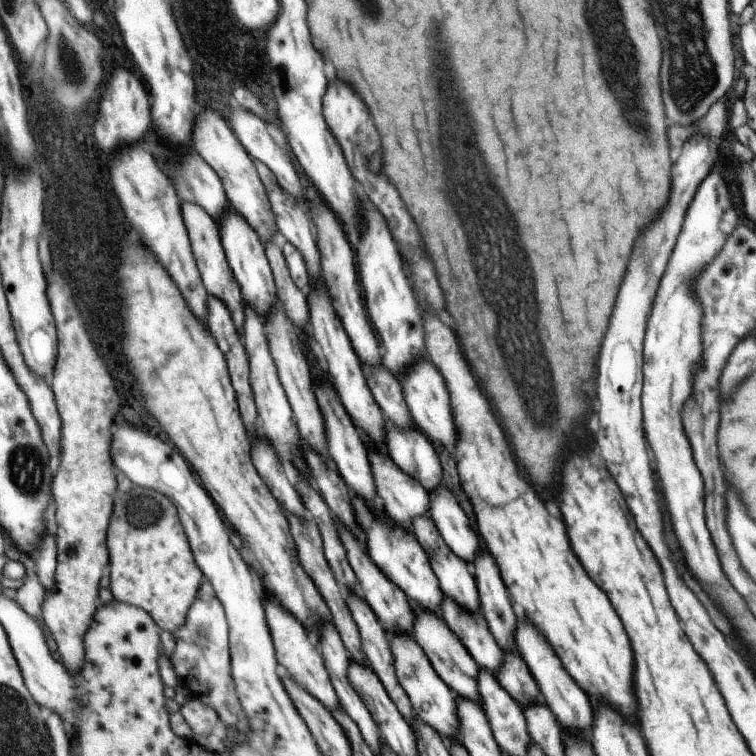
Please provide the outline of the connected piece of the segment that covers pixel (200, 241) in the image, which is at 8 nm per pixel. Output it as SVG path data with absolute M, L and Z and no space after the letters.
M187 201L181 203L181 218L186 228L190 249L200 274L203 288L209 295L219 299L230 312L233 324L238 335L241 334L242 322L244 319L244 306L237 281L233 278L231 269L227 264L218 233L216 222L204 211L204 208Z

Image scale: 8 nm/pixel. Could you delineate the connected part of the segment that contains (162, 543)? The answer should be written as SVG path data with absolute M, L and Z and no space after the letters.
M133 486L129 494L117 496L117 504L112 516L111 530L108 530L108 547L111 552L109 590L113 598L142 608L159 626L161 631L172 633L184 623L184 618L197 594L201 580L200 567L196 564L187 534L180 523L176 508L165 495Z

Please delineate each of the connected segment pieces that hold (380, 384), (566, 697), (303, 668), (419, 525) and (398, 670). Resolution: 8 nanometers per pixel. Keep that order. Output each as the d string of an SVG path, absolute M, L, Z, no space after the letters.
M361 364L361 370L365 372L367 386L375 402L379 404L379 408L385 412L387 420L391 420L396 427L399 426L401 429L409 428L411 418L403 402L403 394L401 394L401 386L397 378L383 366Z
M525 618L517 620L514 630L514 646L531 670L540 692L539 696L553 713L558 725L561 728L583 732L591 724L591 708L587 704L587 698L579 690L579 686L571 680L571 676L563 670L559 658L555 656L553 648L547 644L543 634L529 620L525 620Z
M267 594L264 598L264 609L276 645L276 659L280 661L283 672L316 697L329 712L332 712L333 709L341 709L328 674L325 672L322 656L319 654L317 646L309 643L304 626L279 603L275 604Z
M427 514L427 517L425 515L416 516L416 519L412 520L409 528L413 534L415 534L416 539L423 546L425 552L427 552L427 555L429 556L433 572L435 572L435 575L439 580L440 588L444 593L444 599L454 600L466 611L477 611L479 613L479 588L477 588L475 575L470 569L470 565L462 558L455 556L455 554L449 550L449 547L444 543L444 540L441 538L441 535L429 514Z
M389 632L388 634L392 636L387 637L391 645L392 656L395 658L395 673L401 688L407 693L412 703L415 718L426 722L440 734L443 740L445 738L456 740L458 718L454 701L455 693L441 680L424 649L416 643L411 634L404 632Z

